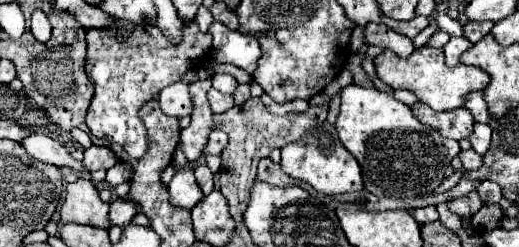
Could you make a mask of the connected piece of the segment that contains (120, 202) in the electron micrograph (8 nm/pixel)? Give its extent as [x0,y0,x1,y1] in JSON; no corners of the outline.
[109,199,137,227]

